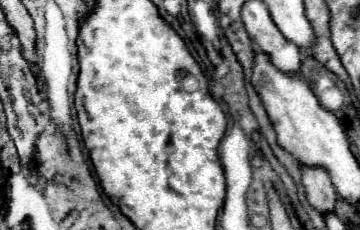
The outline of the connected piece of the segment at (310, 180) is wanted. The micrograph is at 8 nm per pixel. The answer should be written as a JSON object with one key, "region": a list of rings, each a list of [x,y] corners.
{"region":[[[302,167],[302,185],[306,189],[306,197],[308,203],[320,211],[320,213],[328,213],[334,211],[336,205],[336,189],[330,183],[328,173],[324,173],[324,169],[318,167]]]}

